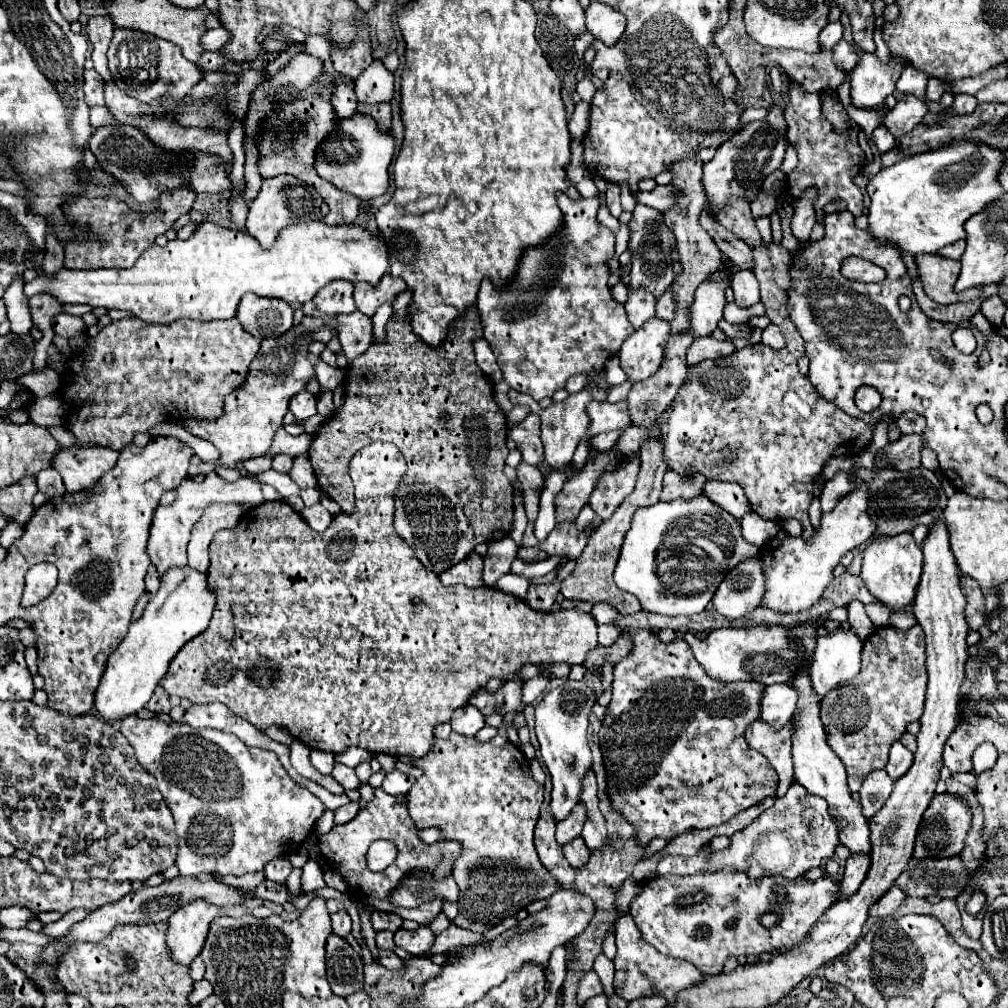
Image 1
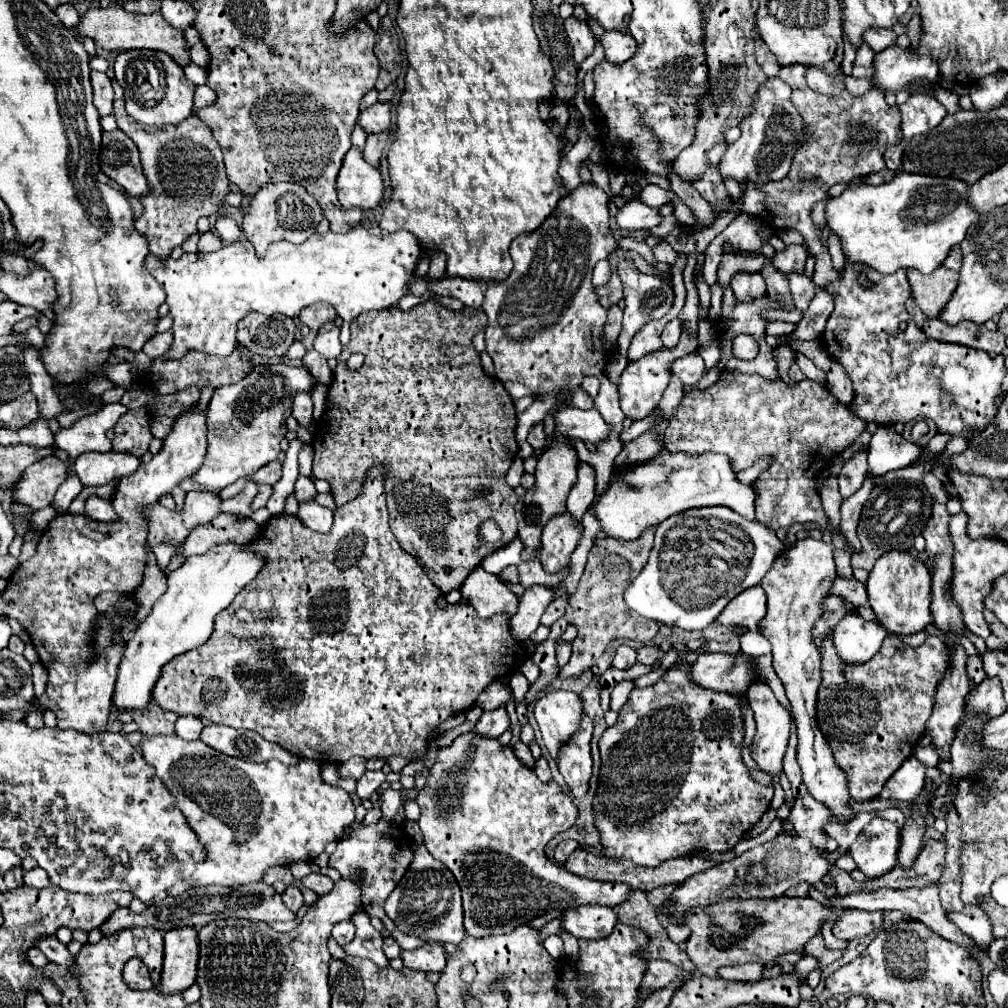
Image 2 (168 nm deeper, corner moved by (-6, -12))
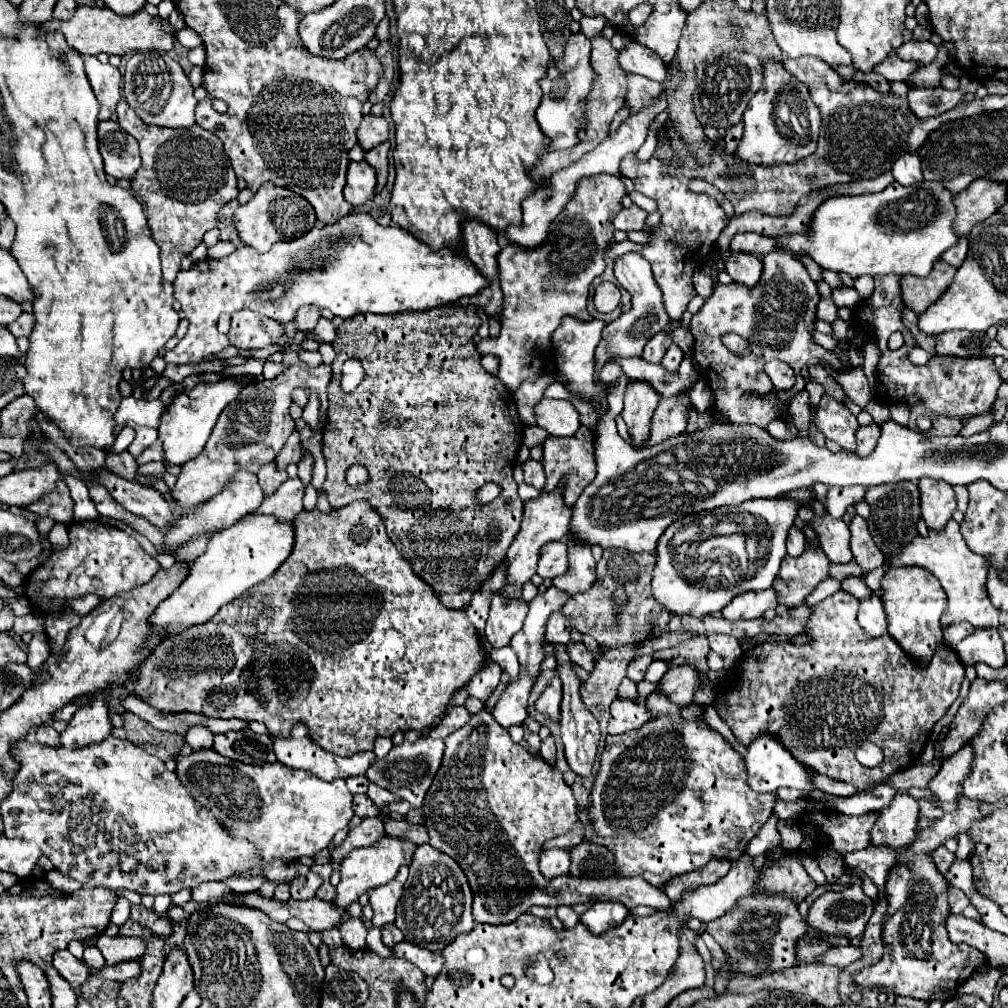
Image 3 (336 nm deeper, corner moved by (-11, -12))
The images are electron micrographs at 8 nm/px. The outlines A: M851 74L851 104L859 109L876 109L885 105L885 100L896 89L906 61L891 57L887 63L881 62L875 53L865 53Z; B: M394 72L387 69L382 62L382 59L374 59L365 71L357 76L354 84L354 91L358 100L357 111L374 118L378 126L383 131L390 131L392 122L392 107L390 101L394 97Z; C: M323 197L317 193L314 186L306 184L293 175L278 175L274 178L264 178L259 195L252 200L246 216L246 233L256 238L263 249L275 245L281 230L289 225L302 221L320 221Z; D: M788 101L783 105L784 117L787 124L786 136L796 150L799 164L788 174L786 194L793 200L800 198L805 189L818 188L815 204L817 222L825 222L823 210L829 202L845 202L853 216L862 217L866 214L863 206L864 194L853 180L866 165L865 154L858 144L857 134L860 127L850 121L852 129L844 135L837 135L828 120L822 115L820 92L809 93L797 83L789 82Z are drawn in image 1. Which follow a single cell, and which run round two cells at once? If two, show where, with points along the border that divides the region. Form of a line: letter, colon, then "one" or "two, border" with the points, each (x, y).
A: one
B: two, border (358, 102), (374, 103), (389, 102)
C: one
D: one

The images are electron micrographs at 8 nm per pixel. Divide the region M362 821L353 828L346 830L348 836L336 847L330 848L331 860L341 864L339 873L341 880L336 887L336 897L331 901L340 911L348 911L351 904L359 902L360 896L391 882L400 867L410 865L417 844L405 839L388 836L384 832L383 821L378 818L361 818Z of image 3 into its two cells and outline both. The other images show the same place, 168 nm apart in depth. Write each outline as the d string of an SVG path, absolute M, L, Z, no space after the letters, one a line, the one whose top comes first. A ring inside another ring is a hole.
M365 817L361 819L362 821L353 830L346 830L345 833L348 836L341 844L330 848L331 860L341 864L344 857L352 850L376 845L387 835L384 832L384 824L382 824L383 821L380 818Z
M384 836L376 845L358 848L348 853L343 862L341 862L340 871L341 880L336 887L336 897L331 901L340 911L348 911L351 904L359 902L360 896L391 882L400 867L410 865L417 844L405 839L393 838L391 836Z

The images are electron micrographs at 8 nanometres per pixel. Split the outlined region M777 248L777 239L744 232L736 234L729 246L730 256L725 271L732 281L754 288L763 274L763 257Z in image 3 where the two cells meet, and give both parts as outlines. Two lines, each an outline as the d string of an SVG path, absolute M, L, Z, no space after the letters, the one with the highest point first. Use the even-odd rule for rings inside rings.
M744 232L736 234L729 246L731 253L748 253L763 258L769 252L777 248L777 239L769 236L755 234L755 232Z
M730 253L725 271L732 281L747 288L754 288L763 274L763 259L754 254Z

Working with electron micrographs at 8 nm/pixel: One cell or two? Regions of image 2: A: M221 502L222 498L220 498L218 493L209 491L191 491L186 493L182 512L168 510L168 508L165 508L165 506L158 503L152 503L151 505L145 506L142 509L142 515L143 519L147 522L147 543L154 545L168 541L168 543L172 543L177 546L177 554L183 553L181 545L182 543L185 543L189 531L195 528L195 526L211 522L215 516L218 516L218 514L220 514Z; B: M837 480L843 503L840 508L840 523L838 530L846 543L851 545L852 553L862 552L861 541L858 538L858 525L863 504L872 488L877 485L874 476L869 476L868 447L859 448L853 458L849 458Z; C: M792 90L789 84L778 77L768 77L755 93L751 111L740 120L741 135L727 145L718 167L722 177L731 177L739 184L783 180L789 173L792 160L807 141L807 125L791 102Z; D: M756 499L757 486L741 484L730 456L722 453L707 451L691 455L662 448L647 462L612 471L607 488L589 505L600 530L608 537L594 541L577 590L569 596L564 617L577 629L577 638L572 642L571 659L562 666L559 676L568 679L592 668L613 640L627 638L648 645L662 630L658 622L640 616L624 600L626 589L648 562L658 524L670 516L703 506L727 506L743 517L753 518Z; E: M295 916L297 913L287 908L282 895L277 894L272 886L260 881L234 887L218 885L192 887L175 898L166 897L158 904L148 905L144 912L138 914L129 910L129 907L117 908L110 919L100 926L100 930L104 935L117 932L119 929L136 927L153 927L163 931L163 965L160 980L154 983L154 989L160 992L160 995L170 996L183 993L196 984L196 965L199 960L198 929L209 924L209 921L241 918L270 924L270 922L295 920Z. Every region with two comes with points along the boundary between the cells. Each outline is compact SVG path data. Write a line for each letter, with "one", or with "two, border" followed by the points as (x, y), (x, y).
A: one
B: two, border (868, 475), (861, 485), (844, 499)
C: one
D: two, border (655, 527), (652, 526), (637, 539), (628, 542), (608, 537)
E: two, border (197, 929), (186, 926), (163, 932)

